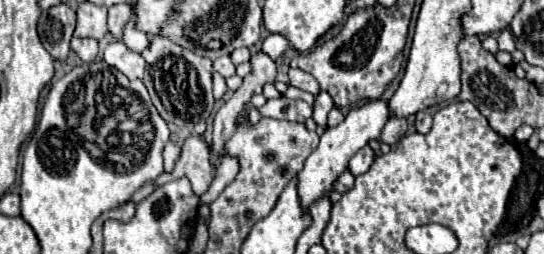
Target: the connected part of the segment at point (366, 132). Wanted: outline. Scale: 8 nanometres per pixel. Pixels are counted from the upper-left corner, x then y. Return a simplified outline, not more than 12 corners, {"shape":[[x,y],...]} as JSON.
{"shape":[[389,100],[325,128],[299,172],[303,208],[331,190],[355,152],[381,136]]}

